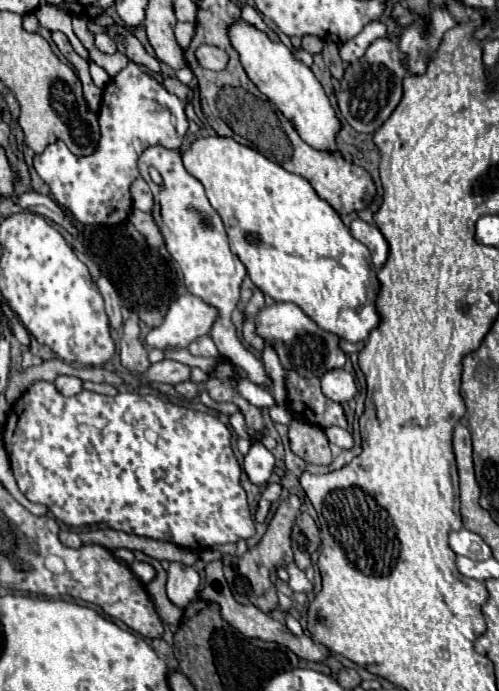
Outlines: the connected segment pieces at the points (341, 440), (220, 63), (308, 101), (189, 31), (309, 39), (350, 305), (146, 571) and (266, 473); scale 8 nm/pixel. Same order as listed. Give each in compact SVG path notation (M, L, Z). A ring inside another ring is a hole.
M332 426L332 428L326 428L324 434L328 436L328 440L330 440L332 444L340 446L342 450L350 450L350 448L354 446L354 438L352 438L352 434L348 434L348 432L342 430L342 428Z
M204 46L204 66L210 70L224 70L228 66L228 54L216 46Z
M244 20L230 26L230 40L232 40L232 46L240 54L240 60L242 60L242 66L244 66L248 78L294 124L300 138L316 150L336 154L338 152L336 138L338 138L338 132L342 130L342 122L336 116L334 106L330 104L324 88L320 86L320 82L316 80L312 70L308 66L304 66L302 62L298 62L292 56L290 48L286 48L282 42L280 44L270 42L264 32L256 30L254 26L246 24Z
M178 22L176 24L176 40L178 40L182 50L188 48L192 36L194 36L194 24L192 22Z
M304 36L302 38L302 48L308 50L310 54L320 54L322 52L322 40L318 36Z
M224 136L194 140L190 148L182 152L182 160L184 168L206 188L212 208L220 214L226 226L232 252L244 262L250 280L264 294L276 302L298 304L320 328L348 342L362 342L368 338L370 330L378 326L378 278L370 250L350 234L334 208L316 194L308 180L284 170L260 152Z
M134 562L134 564L130 566L130 570L132 570L134 576L136 576L140 582L144 582L144 584L148 584L156 575L155 569L152 568L150 564L146 564L146 562Z
M254 442L250 452L244 456L242 468L248 474L252 484L256 484L256 486L266 484L274 470L274 456L260 442Z

